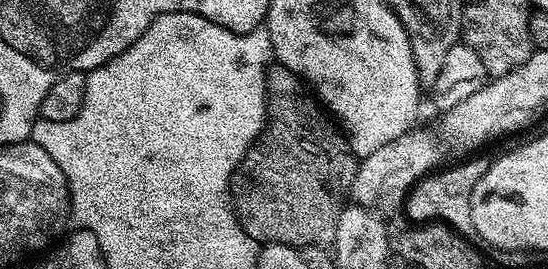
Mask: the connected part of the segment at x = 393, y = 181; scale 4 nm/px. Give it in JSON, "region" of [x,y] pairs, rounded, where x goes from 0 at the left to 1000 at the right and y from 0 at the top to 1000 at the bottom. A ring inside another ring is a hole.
{"region":[[[752,480],[741,487],[724,524],[710,524],[688,569],[673,569],[648,625],[648,669],[637,725],[650,758],[684,762],[693,755],[699,770],[737,766],[743,714],[772,662],[774,651],[792,639],[801,591],[801,546],[786,520],[779,487]],[[648,736],[648,740],[646,740]]]}

